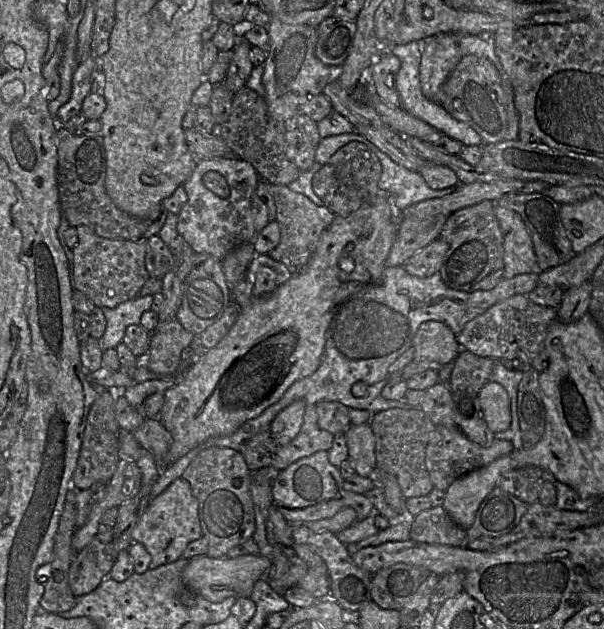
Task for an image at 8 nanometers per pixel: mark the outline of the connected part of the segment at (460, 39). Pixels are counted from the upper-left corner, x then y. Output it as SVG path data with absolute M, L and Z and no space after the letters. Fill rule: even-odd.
M439 33L423 39L420 64L420 84L423 95L430 101L444 103L444 84L461 59L467 55L480 55L492 63L499 63L495 52L493 35L471 35L468 33Z

